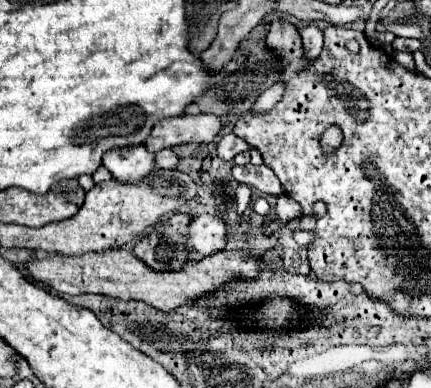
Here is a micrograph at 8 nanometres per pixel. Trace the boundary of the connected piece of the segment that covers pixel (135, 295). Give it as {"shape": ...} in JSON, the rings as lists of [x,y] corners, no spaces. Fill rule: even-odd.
{"shape":[[[111,249],[101,253],[91,252],[83,256],[47,254],[45,258],[35,258],[27,262],[25,268],[33,280],[43,282],[63,294],[95,292],[95,294],[107,294],[123,300],[143,300],[153,308],[169,312],[181,304],[193,304],[193,300],[199,294],[211,292],[235,276],[255,278],[259,272],[259,262],[257,258],[243,252],[221,250],[201,260],[189,260],[177,272],[157,272],[149,268],[143,260],[139,260],[135,254],[122,249]]]}

